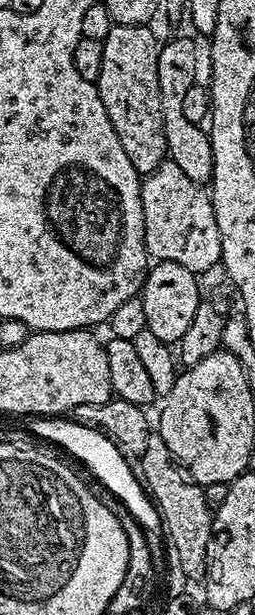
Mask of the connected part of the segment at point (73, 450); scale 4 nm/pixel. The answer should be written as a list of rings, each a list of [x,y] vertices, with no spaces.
[[[34,415],[29,418],[29,421],[30,429],[36,436],[43,437],[44,440],[51,441],[52,444],[59,445],[62,449],[67,449],[76,460],[83,461],[90,468],[90,473],[94,476],[93,480],[104,486],[112,495],[116,495],[120,503],[124,503],[124,507],[132,511],[136,523],[140,523],[140,527],[147,535],[163,532],[162,517],[158,514],[158,506],[146,492],[139,474],[135,470],[134,473],[130,470],[131,462],[126,454],[106,433],[89,425],[78,424],[73,419],[59,419],[54,415]]]

